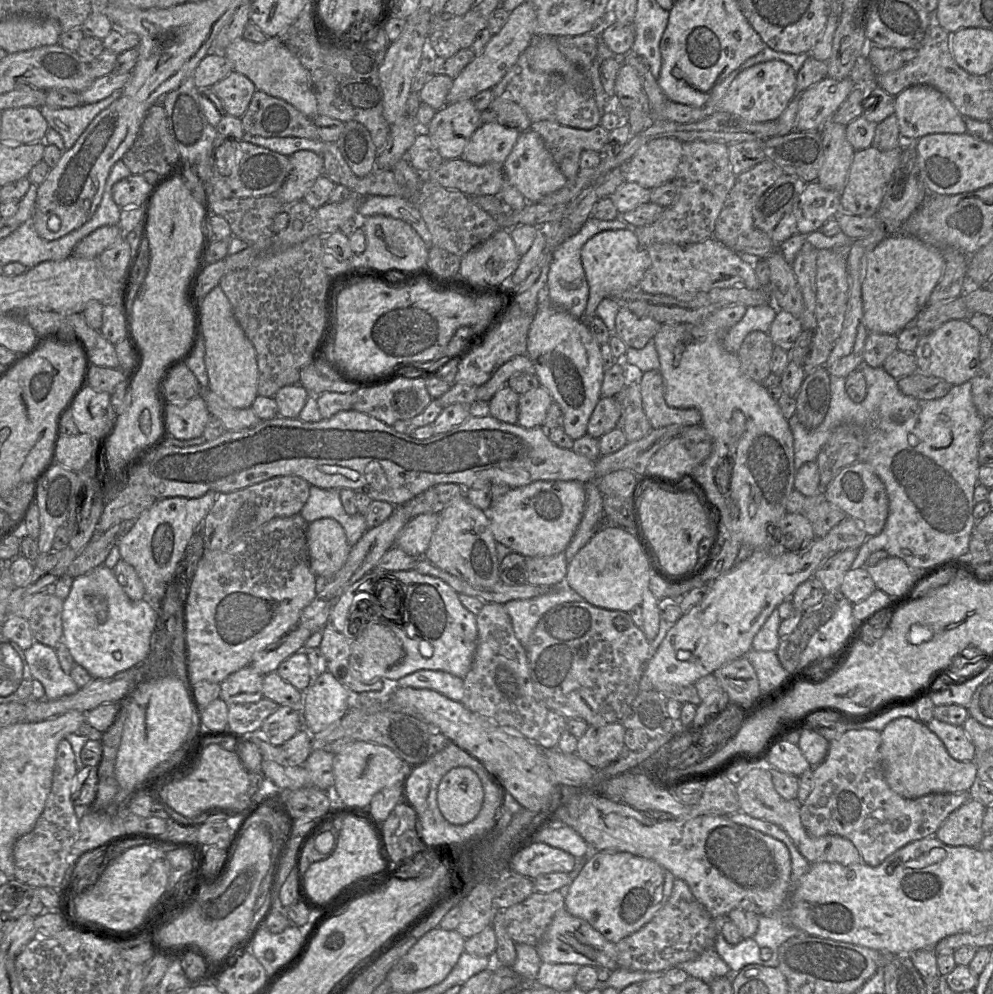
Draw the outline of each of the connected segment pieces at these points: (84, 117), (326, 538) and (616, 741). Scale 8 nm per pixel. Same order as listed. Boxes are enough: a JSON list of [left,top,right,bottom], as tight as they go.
[[39,89,122,150],[306,518,351,579],[576,722,625,769]]

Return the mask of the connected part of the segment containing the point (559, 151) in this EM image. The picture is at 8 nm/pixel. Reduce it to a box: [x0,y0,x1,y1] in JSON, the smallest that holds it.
[529,120,609,180]

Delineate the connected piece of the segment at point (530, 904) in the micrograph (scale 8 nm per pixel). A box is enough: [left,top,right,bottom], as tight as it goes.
[504,892,565,947]

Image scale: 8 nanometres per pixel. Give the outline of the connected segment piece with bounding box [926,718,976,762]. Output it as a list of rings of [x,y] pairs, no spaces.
[[[933,718],[927,727],[944,744],[948,754],[959,762],[974,762],[976,748],[962,726],[954,726]]]

